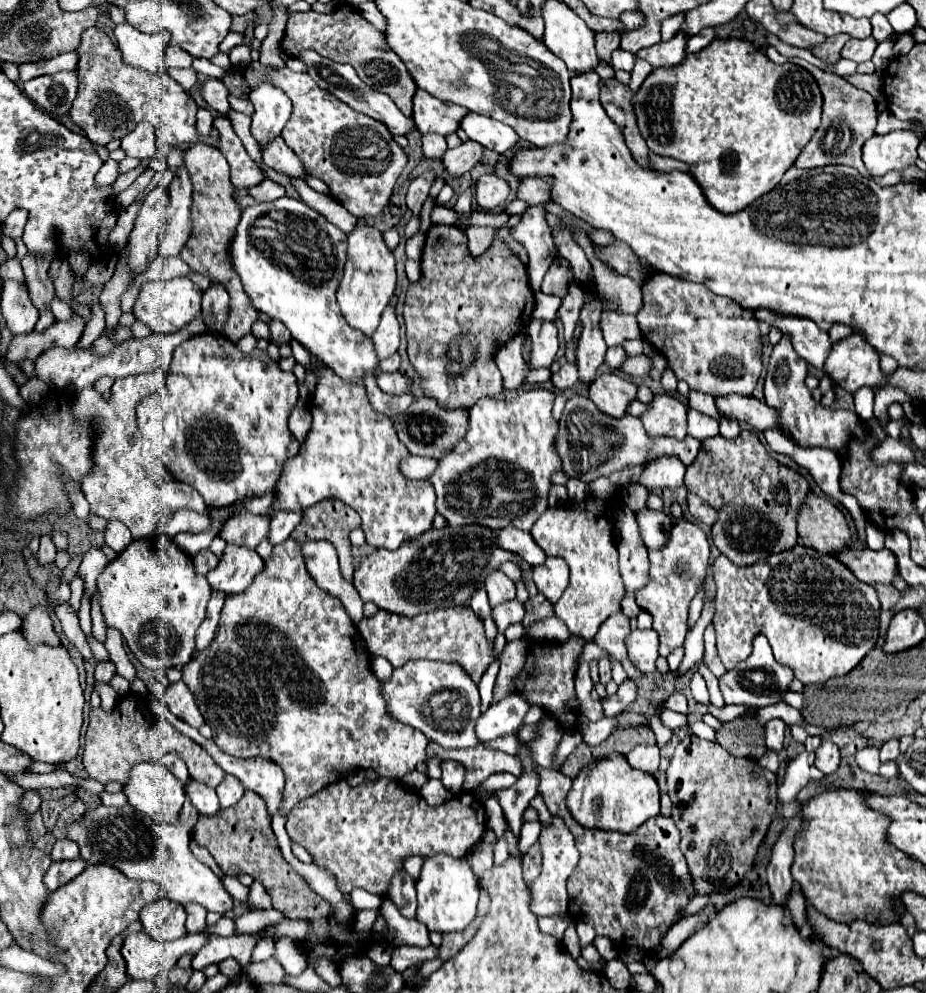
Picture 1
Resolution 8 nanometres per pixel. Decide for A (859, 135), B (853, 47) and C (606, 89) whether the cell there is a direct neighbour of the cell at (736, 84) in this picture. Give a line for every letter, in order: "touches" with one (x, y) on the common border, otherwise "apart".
A: touches (821, 105)
B: apart
C: touches (637, 123)

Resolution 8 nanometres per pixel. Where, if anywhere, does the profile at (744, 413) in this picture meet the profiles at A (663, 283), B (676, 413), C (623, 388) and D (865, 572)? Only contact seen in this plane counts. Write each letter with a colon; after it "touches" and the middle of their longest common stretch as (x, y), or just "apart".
A: touches (733, 393)
B: apart
C: apart
D: apart

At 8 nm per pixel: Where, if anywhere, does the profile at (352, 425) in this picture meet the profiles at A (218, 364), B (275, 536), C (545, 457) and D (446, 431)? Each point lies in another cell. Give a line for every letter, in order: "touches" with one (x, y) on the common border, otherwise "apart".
A: touches (282, 467)
B: touches (289, 511)
C: touches (434, 494)
D: touches (399, 439)

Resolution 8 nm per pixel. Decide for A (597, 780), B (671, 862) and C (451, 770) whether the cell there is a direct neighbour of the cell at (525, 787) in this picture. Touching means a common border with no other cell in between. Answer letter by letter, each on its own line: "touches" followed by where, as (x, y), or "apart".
A: apart
B: touches (536, 778)
C: apart

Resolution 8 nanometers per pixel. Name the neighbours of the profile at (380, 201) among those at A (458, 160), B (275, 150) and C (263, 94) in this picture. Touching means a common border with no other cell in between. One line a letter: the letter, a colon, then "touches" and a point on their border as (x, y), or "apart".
A: apart
B: touches (295, 154)
C: touches (282, 93)

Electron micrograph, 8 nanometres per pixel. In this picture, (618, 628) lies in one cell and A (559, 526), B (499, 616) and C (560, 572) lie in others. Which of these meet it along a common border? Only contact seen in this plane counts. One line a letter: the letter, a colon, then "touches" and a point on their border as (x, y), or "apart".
A: touches (602, 624)
B: apart
C: apart

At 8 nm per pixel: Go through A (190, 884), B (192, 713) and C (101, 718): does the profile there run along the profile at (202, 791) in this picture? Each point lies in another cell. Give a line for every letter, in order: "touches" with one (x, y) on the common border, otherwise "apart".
A: touches (193, 804)
B: apart
C: touches (202, 782)

